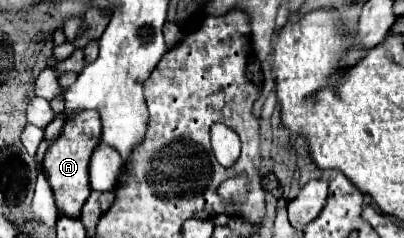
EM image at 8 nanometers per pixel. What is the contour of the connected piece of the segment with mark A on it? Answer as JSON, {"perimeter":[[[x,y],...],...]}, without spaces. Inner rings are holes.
{"perimeter":[[[83,110],[83,112],[65,120],[65,126],[63,126],[59,138],[45,154],[43,172],[47,174],[49,184],[53,188],[57,208],[59,208],[59,212],[63,212],[71,218],[77,218],[81,214],[81,208],[91,194],[89,158],[91,158],[95,146],[99,144],[99,140],[101,140],[101,118],[93,110]]]}

